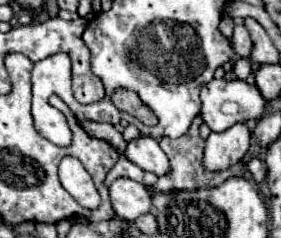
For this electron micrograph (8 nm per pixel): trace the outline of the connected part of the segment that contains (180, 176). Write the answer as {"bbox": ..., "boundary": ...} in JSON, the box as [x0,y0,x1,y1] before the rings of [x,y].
{"bbox":[151,116,245,192],"boundary":[[[197,116],[191,124],[191,128],[187,130],[187,134],[171,140],[171,138],[163,138],[159,144],[163,148],[163,152],[169,156],[169,162],[171,162],[171,172],[161,176],[153,186],[151,190],[153,192],[171,192],[171,190],[179,190],[179,192],[195,192],[195,190],[203,190],[203,188],[215,188],[219,186],[223,180],[227,178],[233,178],[233,176],[243,176],[245,174],[245,166],[243,164],[235,164],[231,166],[229,170],[223,170],[223,172],[209,172],[201,166],[201,160],[203,160],[203,140],[199,136],[199,126],[201,126],[201,116]]]}

